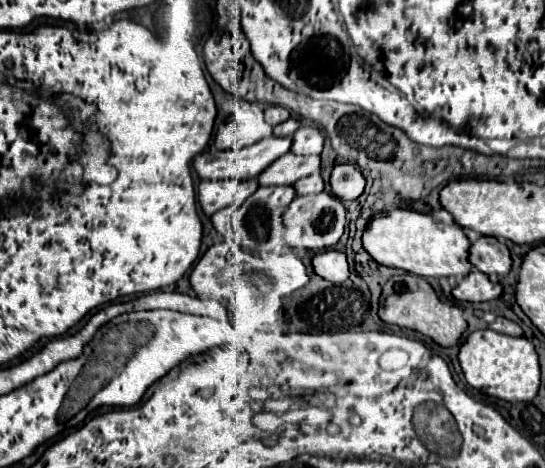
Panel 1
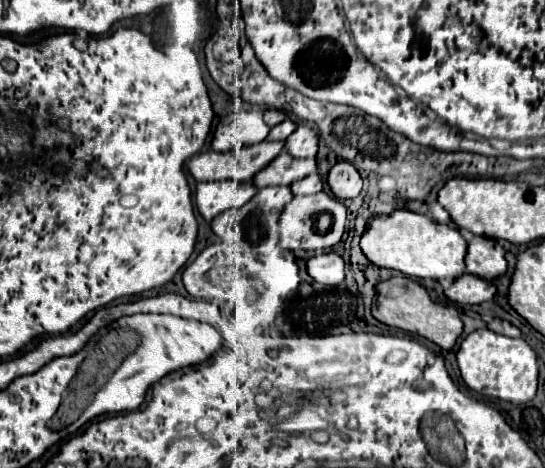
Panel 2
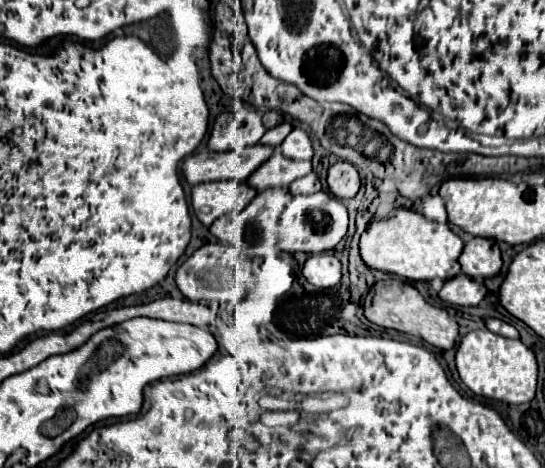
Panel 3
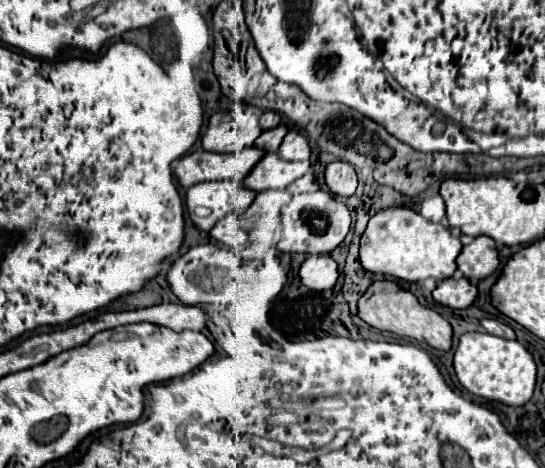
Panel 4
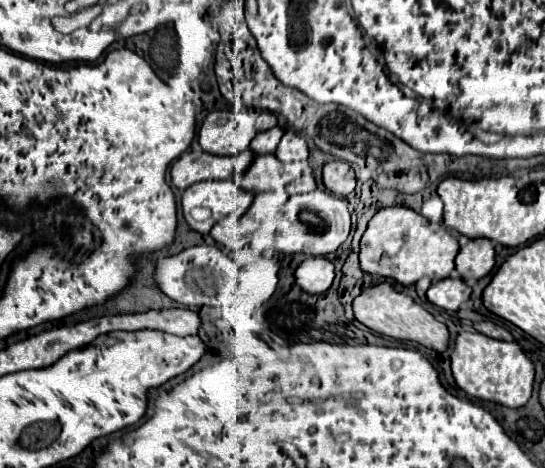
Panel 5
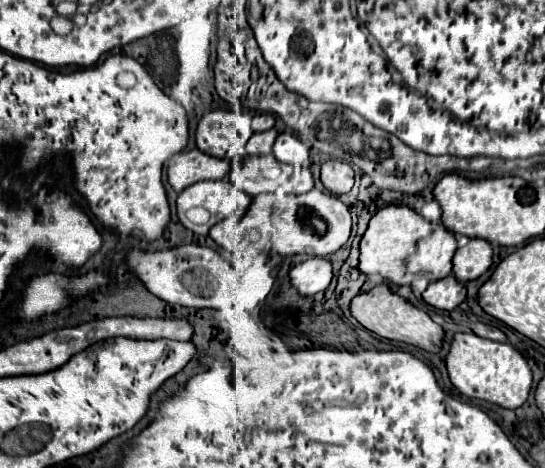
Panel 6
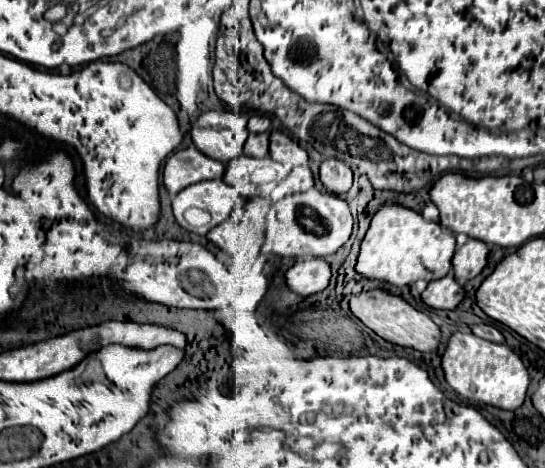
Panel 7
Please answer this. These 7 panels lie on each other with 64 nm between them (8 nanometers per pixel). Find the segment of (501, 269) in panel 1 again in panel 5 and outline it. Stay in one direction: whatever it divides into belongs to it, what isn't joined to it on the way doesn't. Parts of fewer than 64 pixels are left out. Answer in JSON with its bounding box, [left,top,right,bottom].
[456,238,496,284]

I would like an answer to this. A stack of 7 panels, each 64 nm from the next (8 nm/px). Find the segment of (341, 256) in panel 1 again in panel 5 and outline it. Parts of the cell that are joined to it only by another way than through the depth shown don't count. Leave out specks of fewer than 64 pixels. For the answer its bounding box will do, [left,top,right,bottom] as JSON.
[294,258,334,294]

